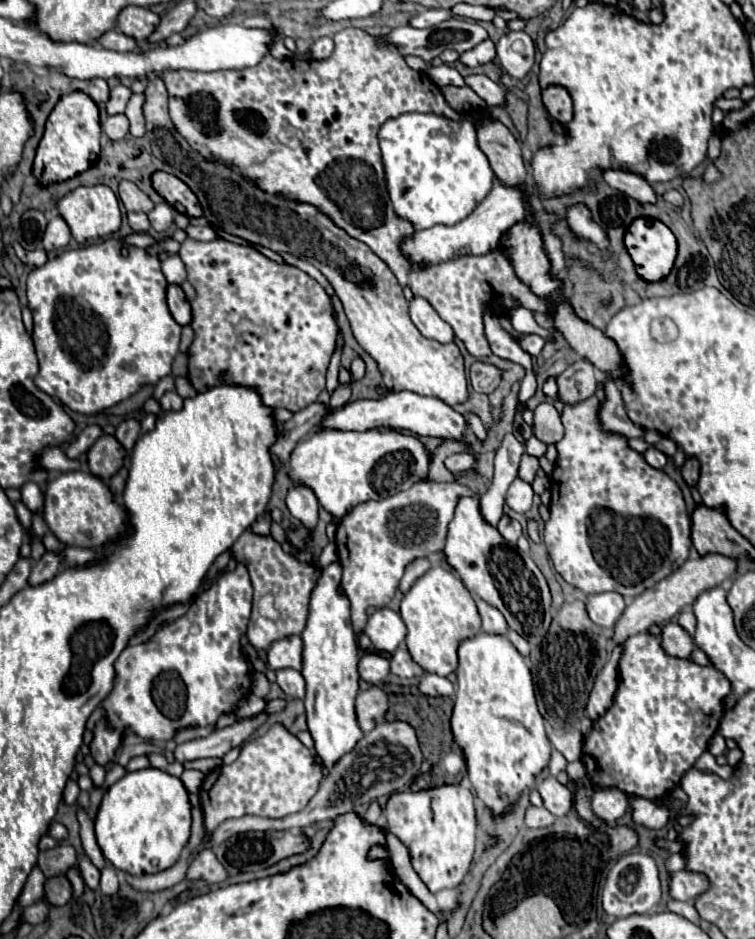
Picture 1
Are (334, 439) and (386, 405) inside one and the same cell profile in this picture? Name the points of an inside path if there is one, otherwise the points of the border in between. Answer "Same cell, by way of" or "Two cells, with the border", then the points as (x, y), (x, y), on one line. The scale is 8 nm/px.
Two cells, with the border (318, 429), (342, 430), (349, 432), (364, 432), (367, 430), (376, 429), (389, 429), (401, 431)

